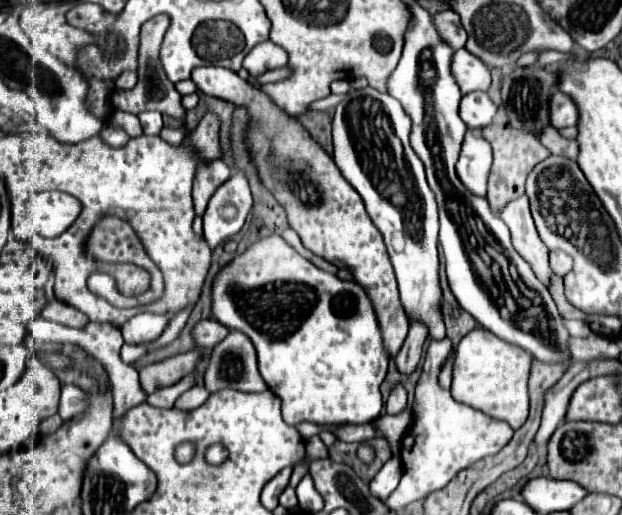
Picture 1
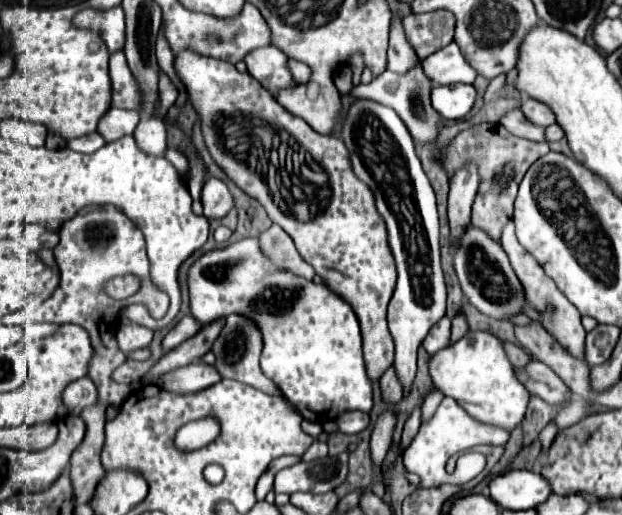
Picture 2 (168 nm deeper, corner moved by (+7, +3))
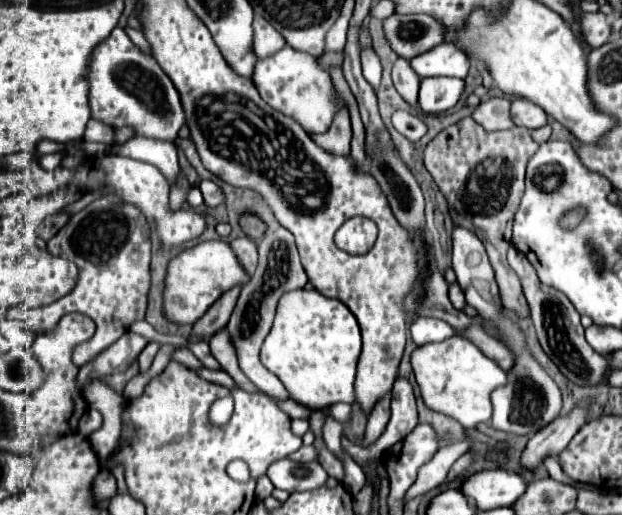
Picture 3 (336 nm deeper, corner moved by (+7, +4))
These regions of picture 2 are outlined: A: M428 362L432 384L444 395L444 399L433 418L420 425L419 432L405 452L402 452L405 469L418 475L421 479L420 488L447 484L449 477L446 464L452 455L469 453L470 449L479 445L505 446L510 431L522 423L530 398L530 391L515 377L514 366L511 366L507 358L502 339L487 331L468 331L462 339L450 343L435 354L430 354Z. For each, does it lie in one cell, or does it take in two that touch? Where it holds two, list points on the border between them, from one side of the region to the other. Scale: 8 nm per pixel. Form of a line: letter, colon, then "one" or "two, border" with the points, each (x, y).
A: two, border (444, 397), (450, 396), (475, 419), (501, 426), (509, 432)

